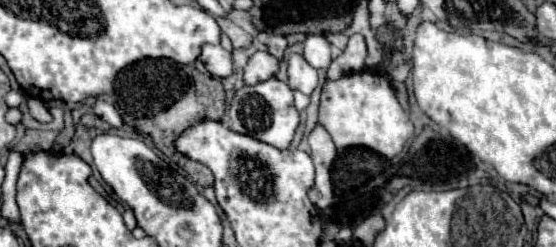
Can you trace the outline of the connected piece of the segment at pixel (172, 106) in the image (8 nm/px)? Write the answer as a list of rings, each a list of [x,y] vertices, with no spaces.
[[[140,60],[126,66],[116,78],[116,108],[120,110],[122,120],[152,136],[158,150],[162,150],[174,164],[184,168],[190,178],[200,186],[212,186],[214,176],[212,172],[194,160],[188,160],[184,154],[178,154],[174,142],[178,140],[180,132],[190,128],[192,124],[200,124],[200,120],[220,120],[224,116],[224,88],[222,84],[198,72],[194,66],[184,66],[172,60]]]

